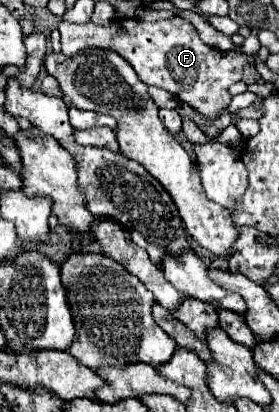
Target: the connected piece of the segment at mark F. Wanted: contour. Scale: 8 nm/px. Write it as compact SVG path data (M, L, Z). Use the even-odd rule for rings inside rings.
M179 16L157 22L111 20L107 26L97 26L93 22L71 24L61 20L59 32L63 54L73 56L85 46L115 50L133 66L141 82L175 94L181 102L189 104L207 120L215 120L217 116L221 116L223 110L227 110L231 102L229 94L231 84L235 82L257 84L261 78L257 68L249 64L245 54L221 52L217 48L203 44L197 30Z

